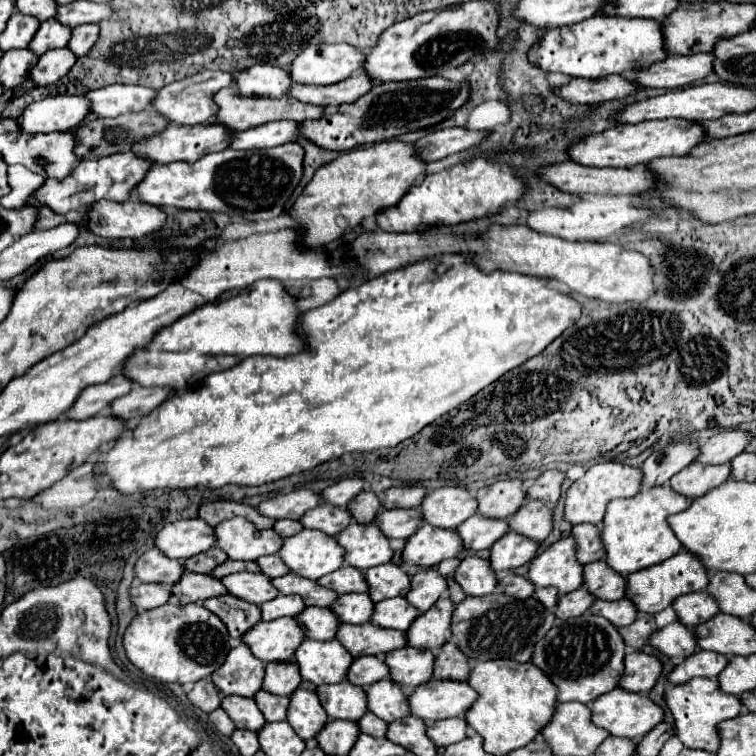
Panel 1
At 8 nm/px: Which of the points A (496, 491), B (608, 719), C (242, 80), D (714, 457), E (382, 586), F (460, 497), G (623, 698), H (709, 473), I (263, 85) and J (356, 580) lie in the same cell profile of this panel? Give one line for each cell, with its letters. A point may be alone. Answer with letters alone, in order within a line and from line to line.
A
B G
C I
D
E
F
H
J

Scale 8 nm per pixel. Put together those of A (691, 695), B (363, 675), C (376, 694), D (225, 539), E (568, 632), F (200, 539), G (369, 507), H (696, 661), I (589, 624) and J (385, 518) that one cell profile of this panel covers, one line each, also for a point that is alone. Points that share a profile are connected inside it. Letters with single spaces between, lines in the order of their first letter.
A
B
C
D
E I
F
G
H
J

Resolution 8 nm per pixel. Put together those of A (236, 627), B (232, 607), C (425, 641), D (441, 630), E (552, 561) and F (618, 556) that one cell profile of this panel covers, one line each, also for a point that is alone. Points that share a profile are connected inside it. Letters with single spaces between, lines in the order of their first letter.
A B
C D
E
F

